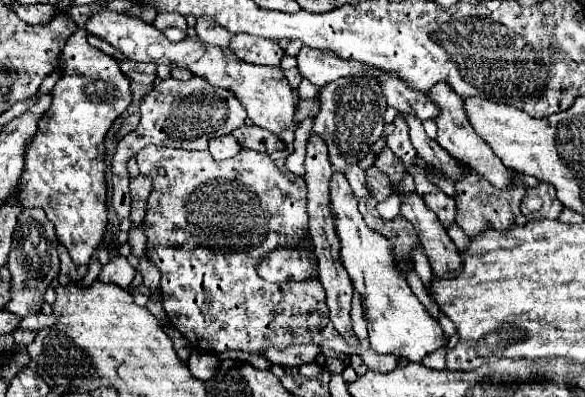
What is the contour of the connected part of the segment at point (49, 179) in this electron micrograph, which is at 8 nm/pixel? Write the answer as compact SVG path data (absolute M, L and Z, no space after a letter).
M78 29L62 51L62 75L50 95L52 102L42 117L42 128L24 149L18 203L22 209L42 207L72 261L76 265L88 265L108 221L104 137L114 119L130 103L130 81L120 71L116 59L94 49L88 43L88 33Z

